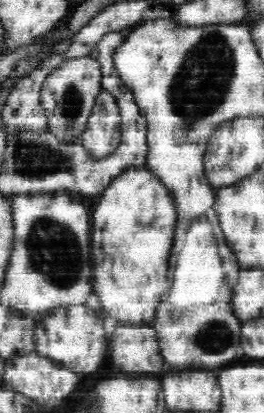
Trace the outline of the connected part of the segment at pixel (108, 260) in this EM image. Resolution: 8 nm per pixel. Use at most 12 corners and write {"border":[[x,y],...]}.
{"border":[[147,167],[92,211],[106,323],[148,323],[173,285],[176,204]]}

